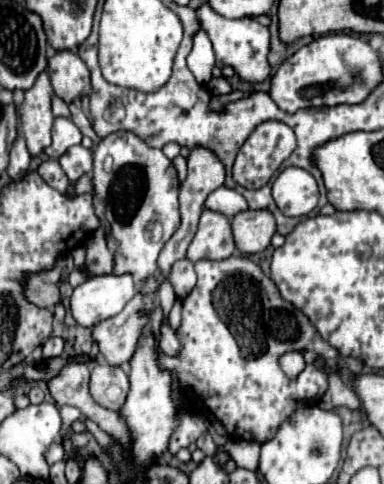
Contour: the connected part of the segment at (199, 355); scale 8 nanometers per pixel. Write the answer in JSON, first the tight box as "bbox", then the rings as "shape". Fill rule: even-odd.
{"bbox":[160,257,340,443],"shape":[[[228,257],[222,261],[202,259],[194,263],[194,269],[198,283],[182,301],[182,325],[178,329],[182,349],[174,357],[160,353],[160,365],[172,373],[172,389],[176,397],[188,397],[188,393],[194,395],[200,405],[224,425],[228,437],[266,443],[298,409],[298,405],[312,405],[322,399],[328,389],[328,373],[322,369],[320,361],[338,373],[340,353],[320,337],[300,309],[282,299],[274,281],[248,257]],[[288,351],[300,351],[306,361],[304,371],[296,379],[290,379],[278,363],[278,359]]]}

